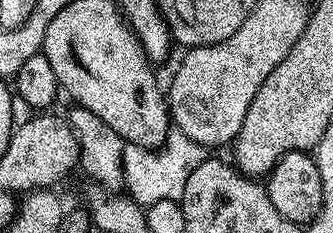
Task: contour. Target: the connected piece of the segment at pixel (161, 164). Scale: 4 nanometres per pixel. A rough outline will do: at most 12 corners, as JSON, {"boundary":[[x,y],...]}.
{"boundary":[[171,131],[160,148],[127,144],[123,182],[143,206],[181,201],[207,149]]}

